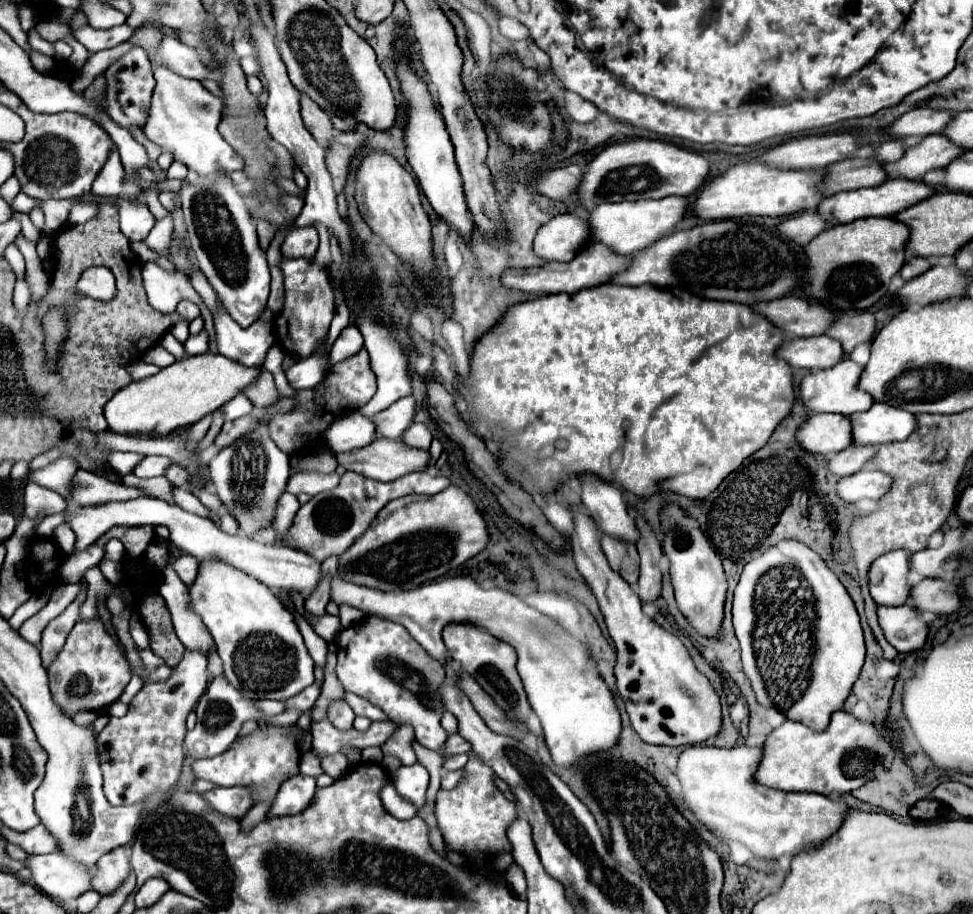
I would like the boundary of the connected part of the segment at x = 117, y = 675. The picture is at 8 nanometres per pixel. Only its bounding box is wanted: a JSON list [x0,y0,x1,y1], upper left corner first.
[47,620,131,718]

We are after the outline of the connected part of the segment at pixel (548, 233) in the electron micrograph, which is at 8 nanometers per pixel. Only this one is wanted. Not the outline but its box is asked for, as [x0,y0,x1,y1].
[533,214,587,262]

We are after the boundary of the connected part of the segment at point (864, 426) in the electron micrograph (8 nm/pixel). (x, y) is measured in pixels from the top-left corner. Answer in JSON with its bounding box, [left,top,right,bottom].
[851,404,915,446]

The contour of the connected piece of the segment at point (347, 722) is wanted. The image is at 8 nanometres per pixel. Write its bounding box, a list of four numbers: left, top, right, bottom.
[329,702,353,730]

